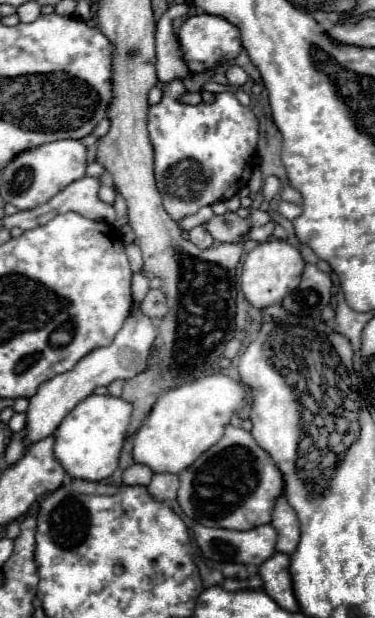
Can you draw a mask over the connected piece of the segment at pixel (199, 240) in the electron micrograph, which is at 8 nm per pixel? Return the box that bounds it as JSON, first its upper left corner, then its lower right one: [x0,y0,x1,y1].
[190,225,214,249]

